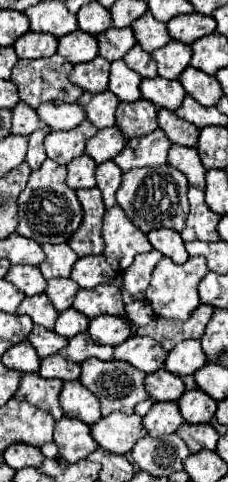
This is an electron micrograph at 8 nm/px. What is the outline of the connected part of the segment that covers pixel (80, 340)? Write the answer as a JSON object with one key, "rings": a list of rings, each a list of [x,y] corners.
{"rings":[[[80,332],[74,338],[70,338],[68,346],[64,346],[58,354],[62,358],[66,358],[66,360],[82,364],[86,358],[92,358],[92,356],[100,358],[100,360],[112,360],[114,348],[112,346],[96,344],[96,342],[92,342],[92,338],[90,338],[88,332]]]}

